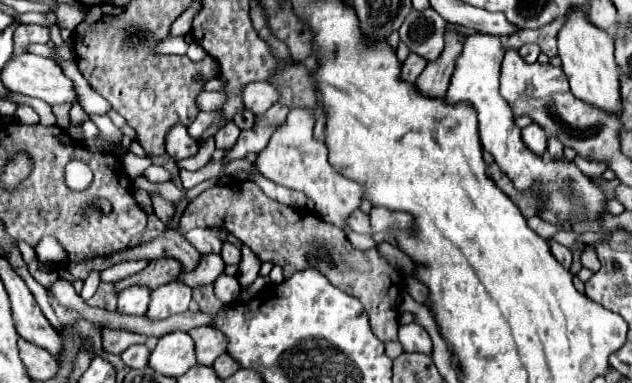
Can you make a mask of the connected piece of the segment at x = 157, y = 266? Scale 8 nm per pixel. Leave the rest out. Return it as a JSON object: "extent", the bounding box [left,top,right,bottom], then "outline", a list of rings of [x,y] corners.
{"extent":[115,258,183,292],"outline":[[[157,258],[143,272],[133,274],[133,276],[117,282],[115,288],[117,288],[117,292],[121,292],[123,288],[127,288],[127,284],[145,284],[151,290],[155,290],[161,284],[171,282],[173,278],[177,278],[177,274],[181,272],[181,268],[183,268],[183,264],[179,260],[173,260],[173,258]]]}

